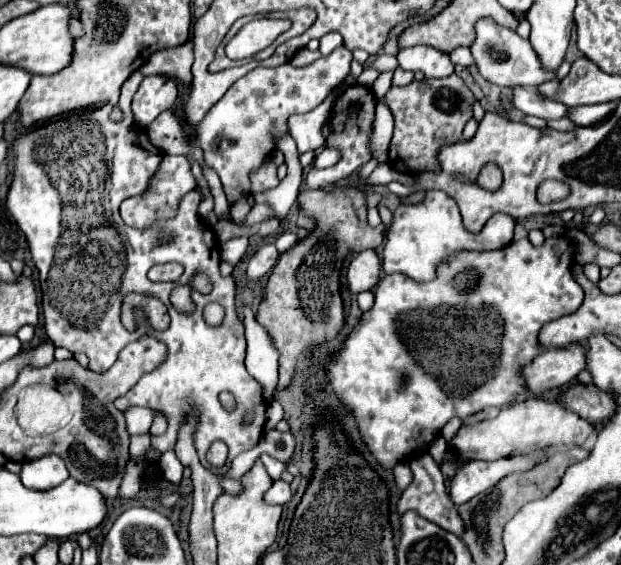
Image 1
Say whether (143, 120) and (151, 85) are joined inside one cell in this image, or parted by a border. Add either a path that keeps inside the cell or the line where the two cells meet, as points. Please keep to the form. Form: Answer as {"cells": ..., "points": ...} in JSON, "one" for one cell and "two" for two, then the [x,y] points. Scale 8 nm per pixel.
{"cells":"one","points":[[149,117]]}

